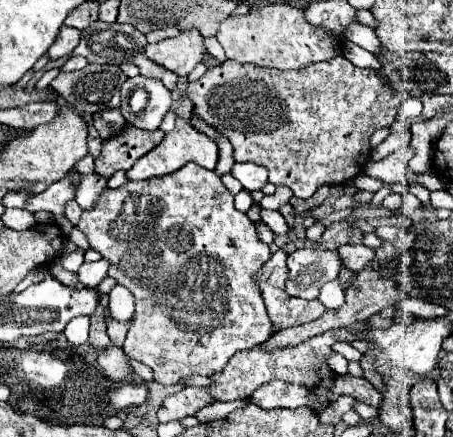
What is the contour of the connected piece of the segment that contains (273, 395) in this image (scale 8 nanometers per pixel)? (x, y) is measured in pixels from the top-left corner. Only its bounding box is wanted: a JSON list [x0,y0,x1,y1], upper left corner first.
[249,380,313,410]

